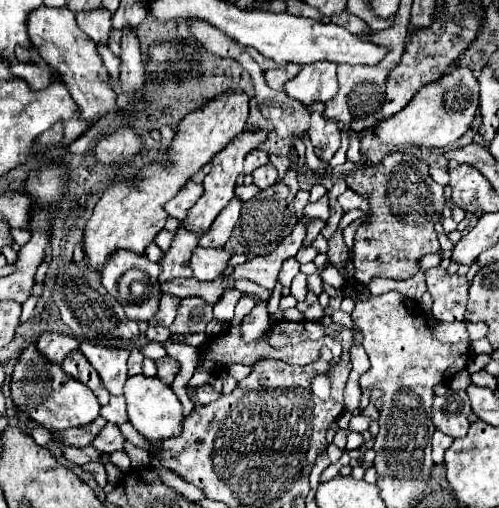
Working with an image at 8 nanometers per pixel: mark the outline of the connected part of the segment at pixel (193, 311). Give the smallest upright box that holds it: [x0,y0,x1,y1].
[171,298,213,334]

